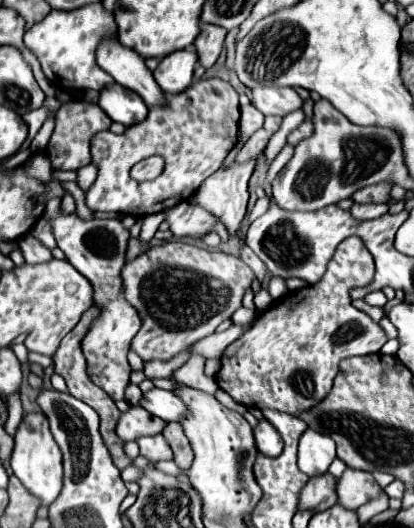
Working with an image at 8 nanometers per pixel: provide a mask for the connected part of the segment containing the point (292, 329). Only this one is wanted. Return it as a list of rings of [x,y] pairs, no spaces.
[[[359,237],[345,239],[337,247],[333,259],[329,261],[329,269],[319,283],[307,285],[299,291],[289,291],[281,299],[273,301],[263,313],[259,313],[259,317],[251,323],[251,327],[223,351],[221,369],[215,375],[217,385],[245,407],[277,409],[293,415],[299,415],[301,411],[315,407],[315,403],[323,401],[331,391],[341,359],[353,355],[377,353],[387,341],[383,329],[375,325],[375,321],[369,319],[367,313],[351,305],[349,287],[369,285],[373,281],[373,275],[375,275],[375,261],[373,255],[363,245],[363,241]]]

